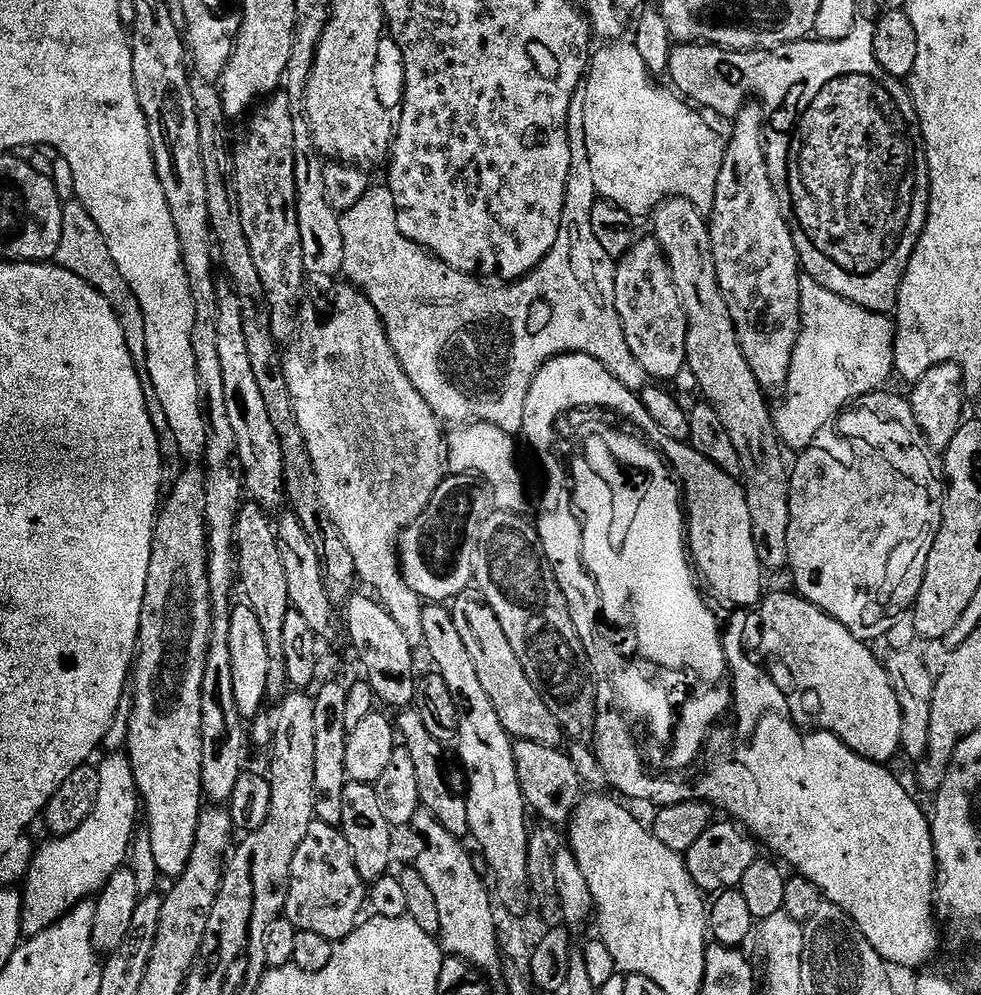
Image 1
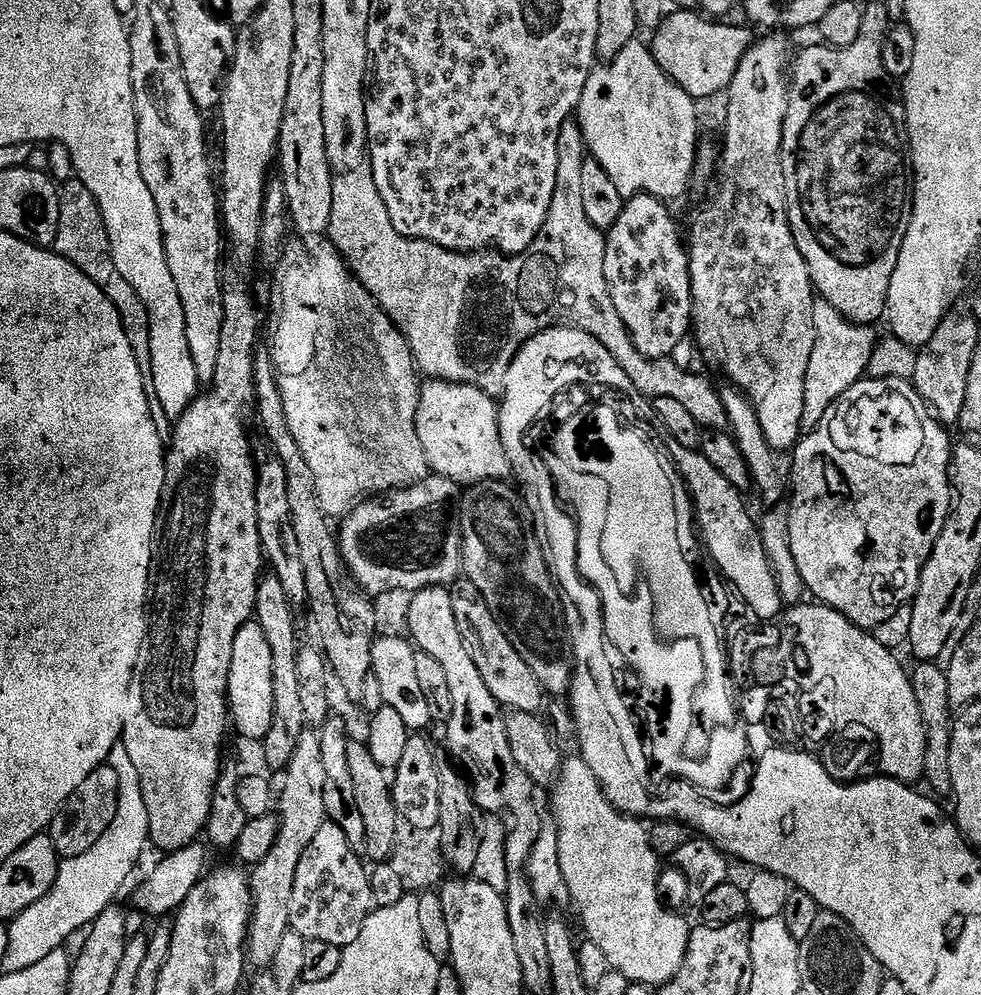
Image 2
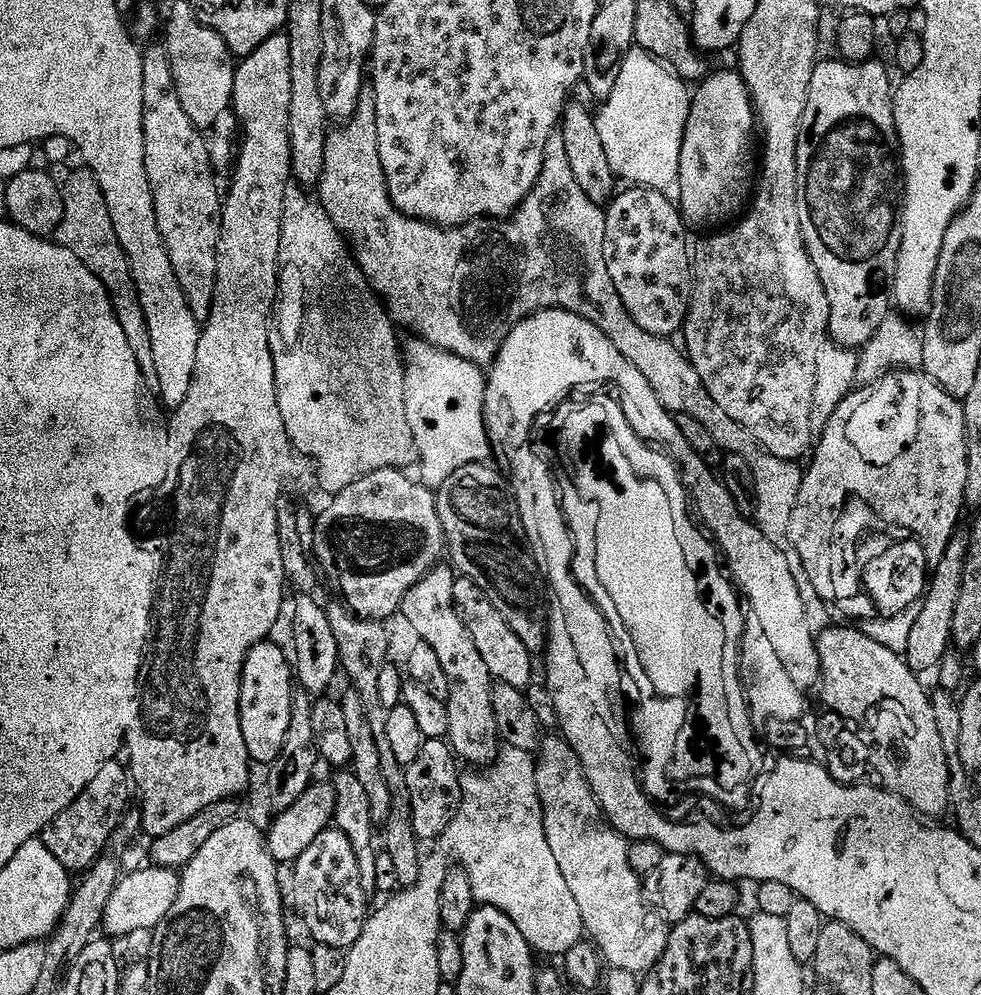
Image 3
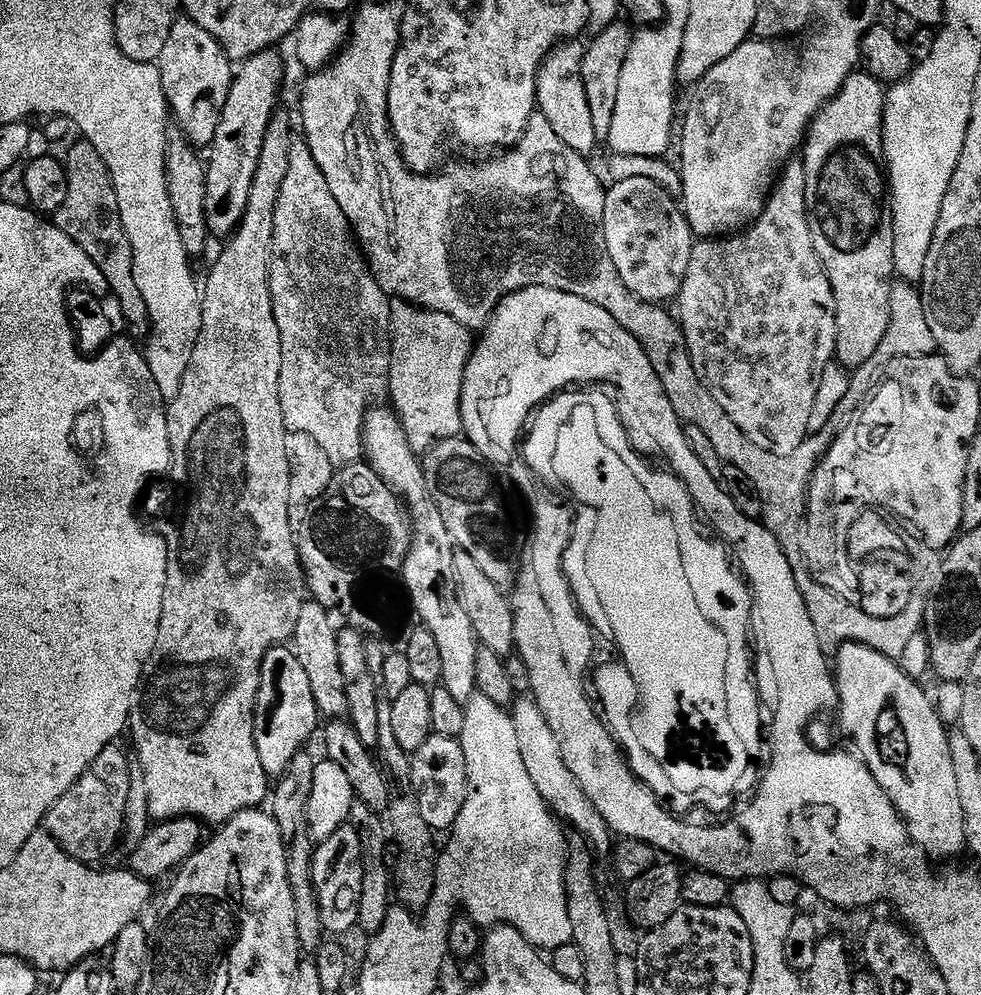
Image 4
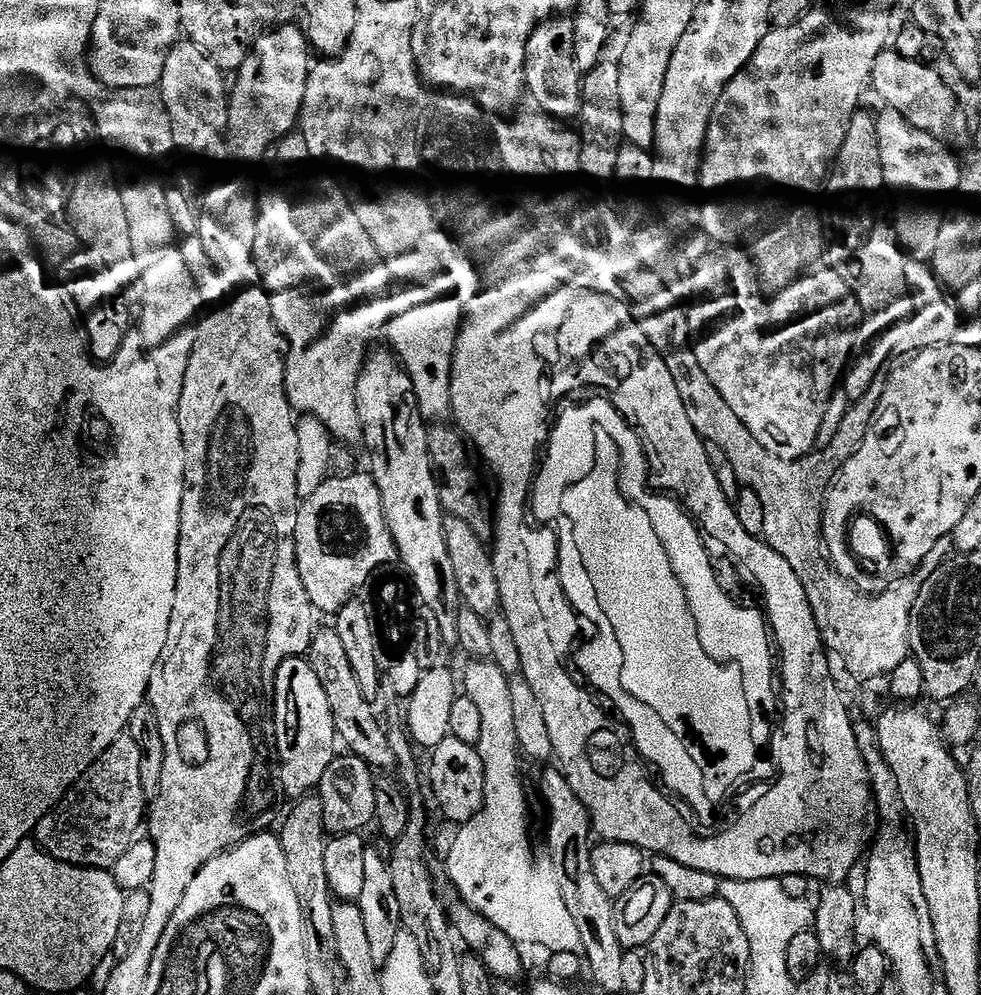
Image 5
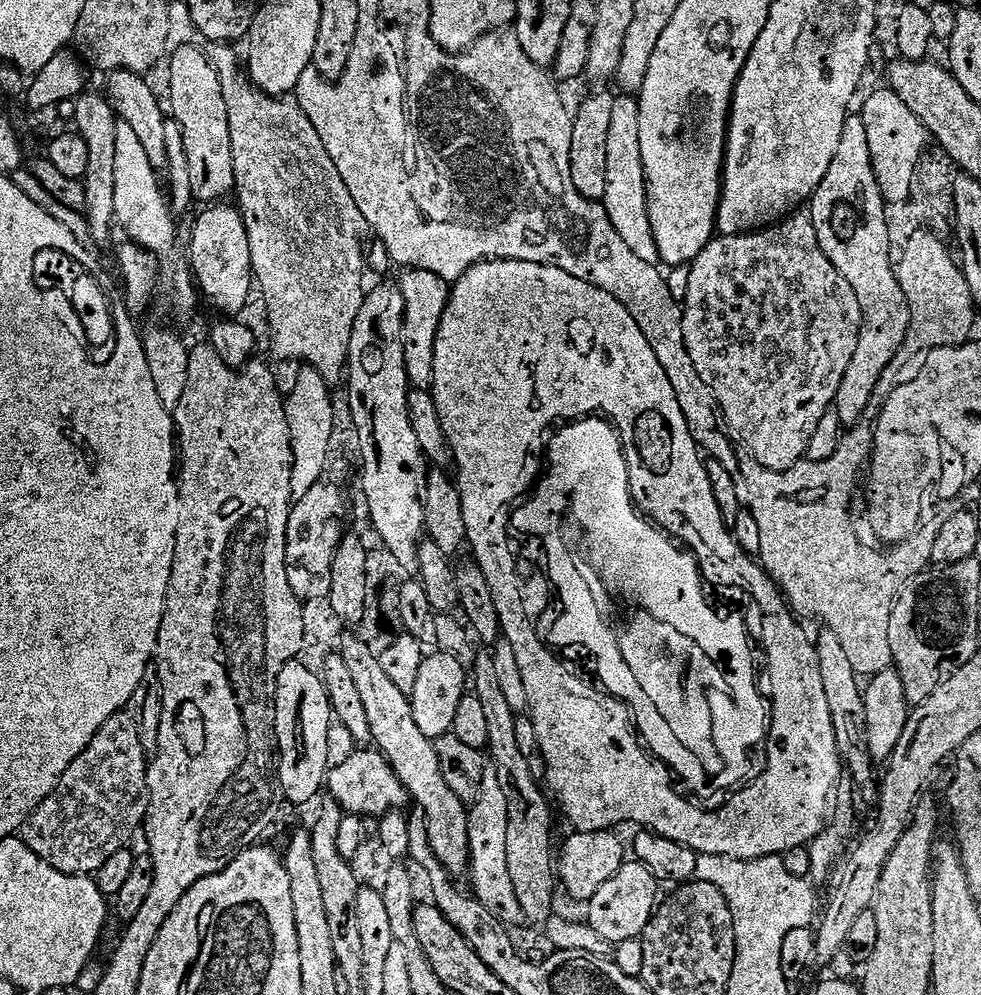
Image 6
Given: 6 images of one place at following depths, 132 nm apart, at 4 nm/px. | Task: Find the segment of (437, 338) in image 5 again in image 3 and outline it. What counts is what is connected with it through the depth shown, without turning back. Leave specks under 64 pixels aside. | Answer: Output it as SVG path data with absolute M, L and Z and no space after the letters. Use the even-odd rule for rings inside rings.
M412 338L412 341L405 343L402 348L404 358L404 381L406 382L406 418L410 422L410 430L414 430L414 442L418 446L418 473L419 479L425 488L439 490L443 488L444 483L458 470L467 464L478 464L487 461L493 455L492 446L488 442L488 427L484 424L484 385L486 383L486 372L483 367L458 354L448 352L444 348L438 347L437 344L431 344L429 340L423 338Z

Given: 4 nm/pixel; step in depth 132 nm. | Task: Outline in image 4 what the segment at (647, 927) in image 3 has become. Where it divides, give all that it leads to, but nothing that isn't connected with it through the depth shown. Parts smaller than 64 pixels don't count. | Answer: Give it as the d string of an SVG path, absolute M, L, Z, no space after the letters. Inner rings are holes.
M531 698L517 699L510 711L514 730L518 730L518 746L523 762L534 782L534 790L542 794L548 807L569 829L572 827L589 844L587 845L589 849L597 848L598 851L607 853L613 847L614 833L602 818L602 814L594 810L594 802L586 798L586 790L582 790L578 778L570 774L570 766L566 766L562 746L558 746L558 737L554 734L554 730L550 730L550 722L546 722L546 714L542 714L536 701Z

